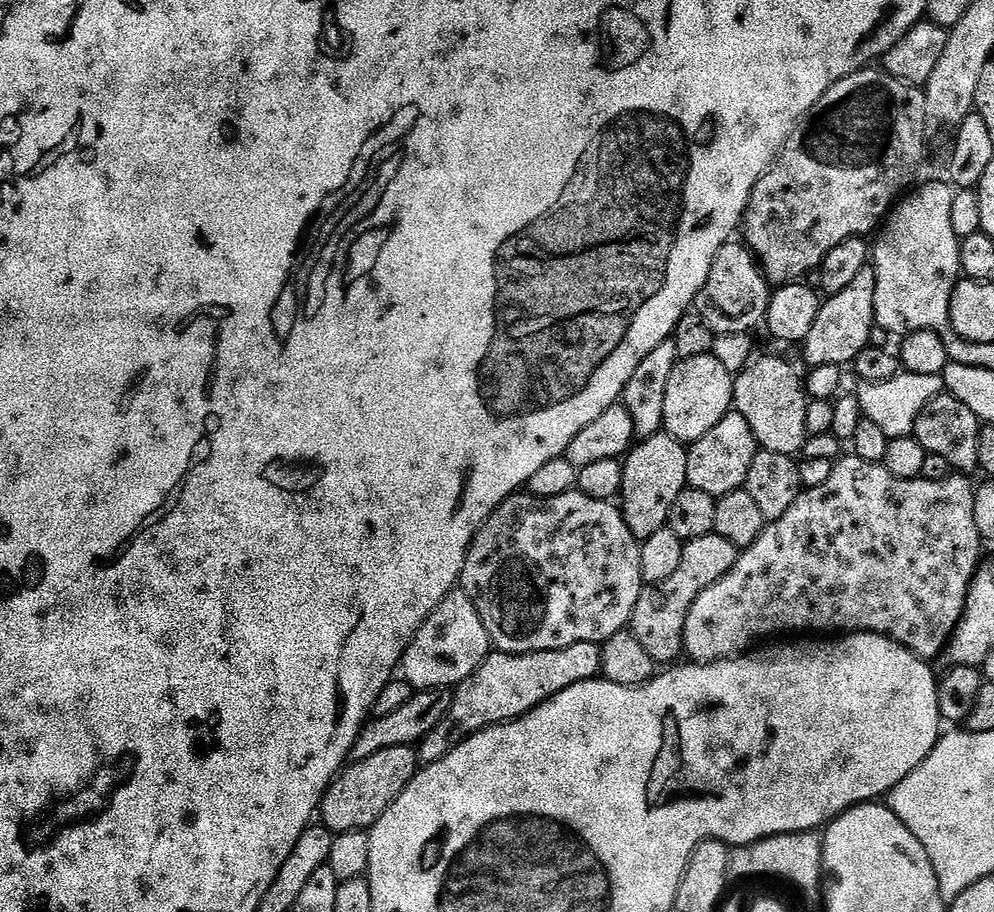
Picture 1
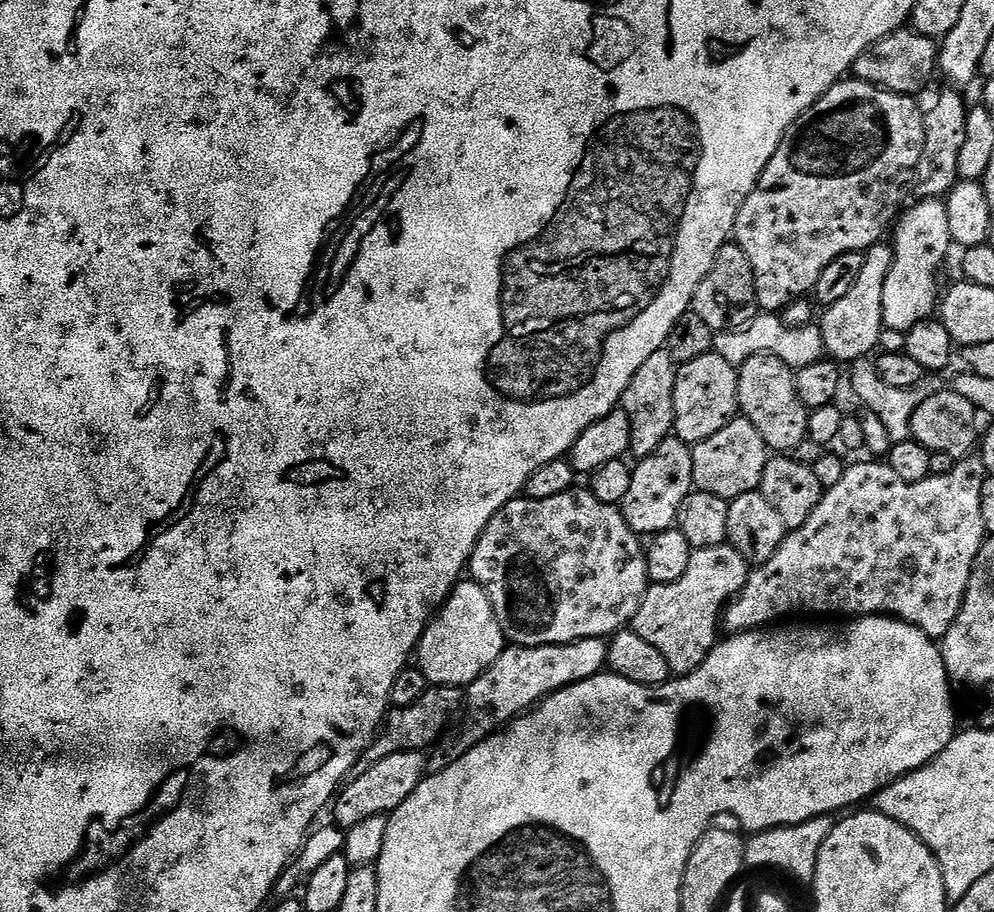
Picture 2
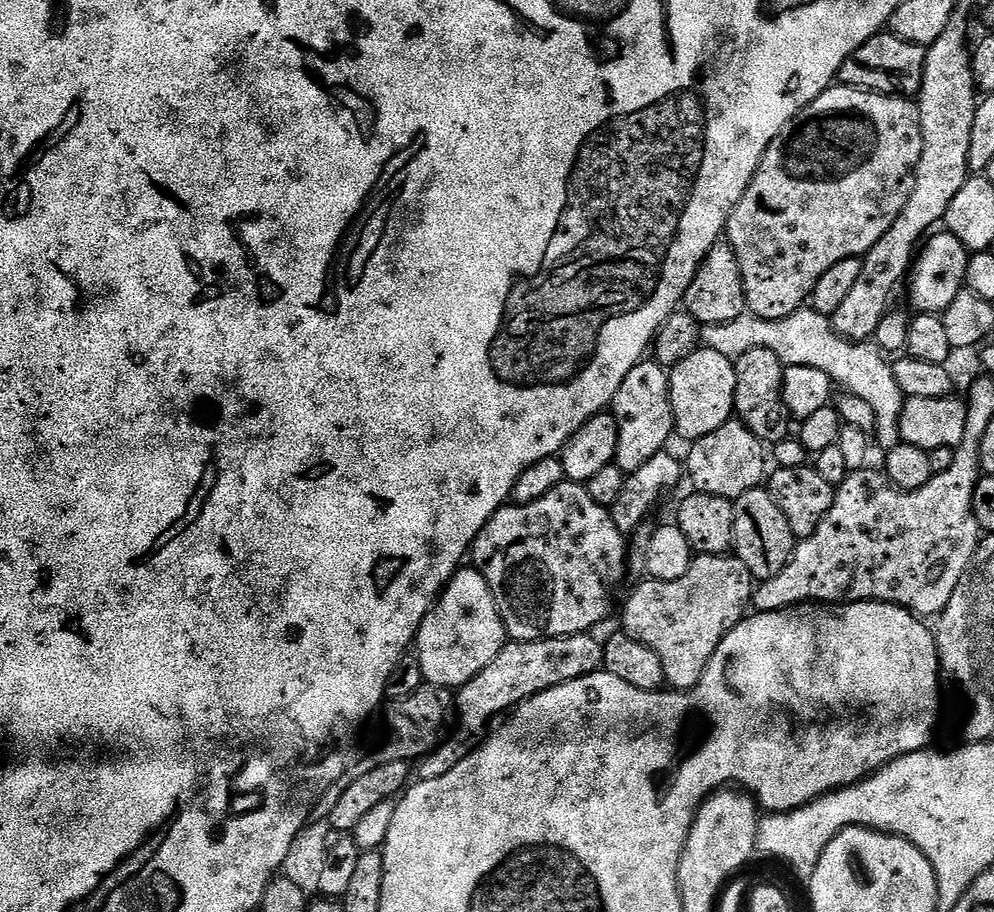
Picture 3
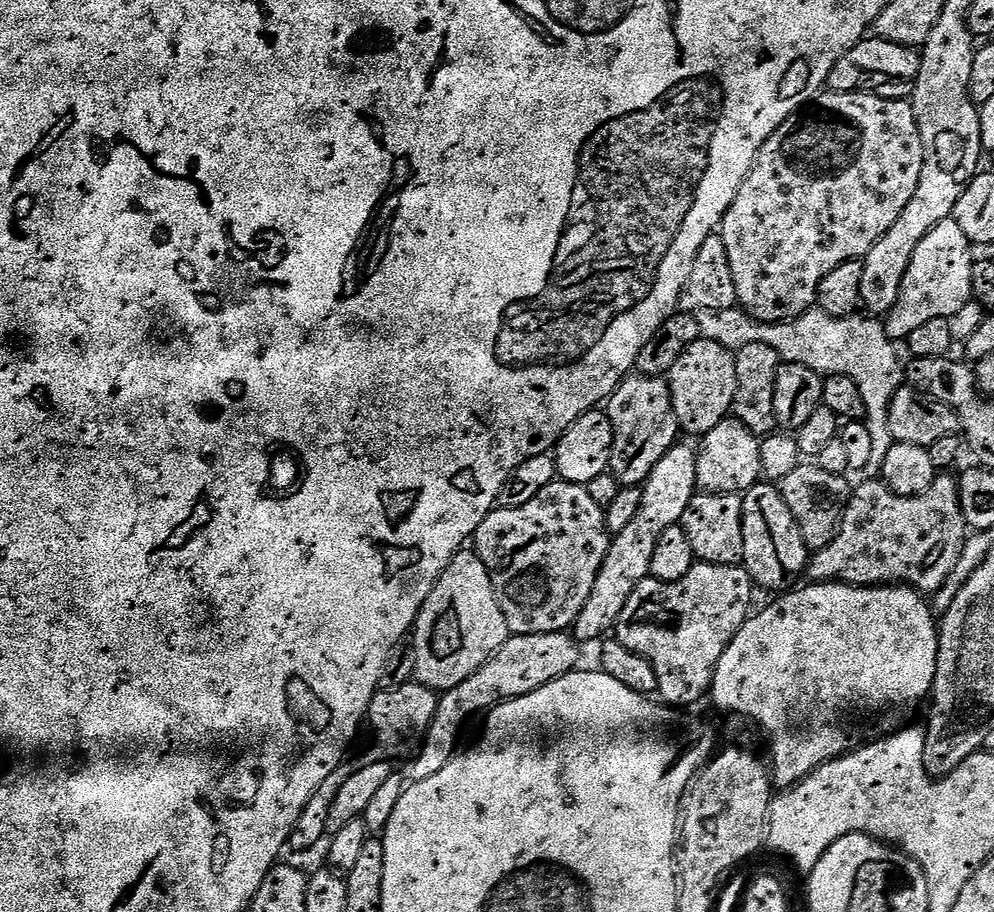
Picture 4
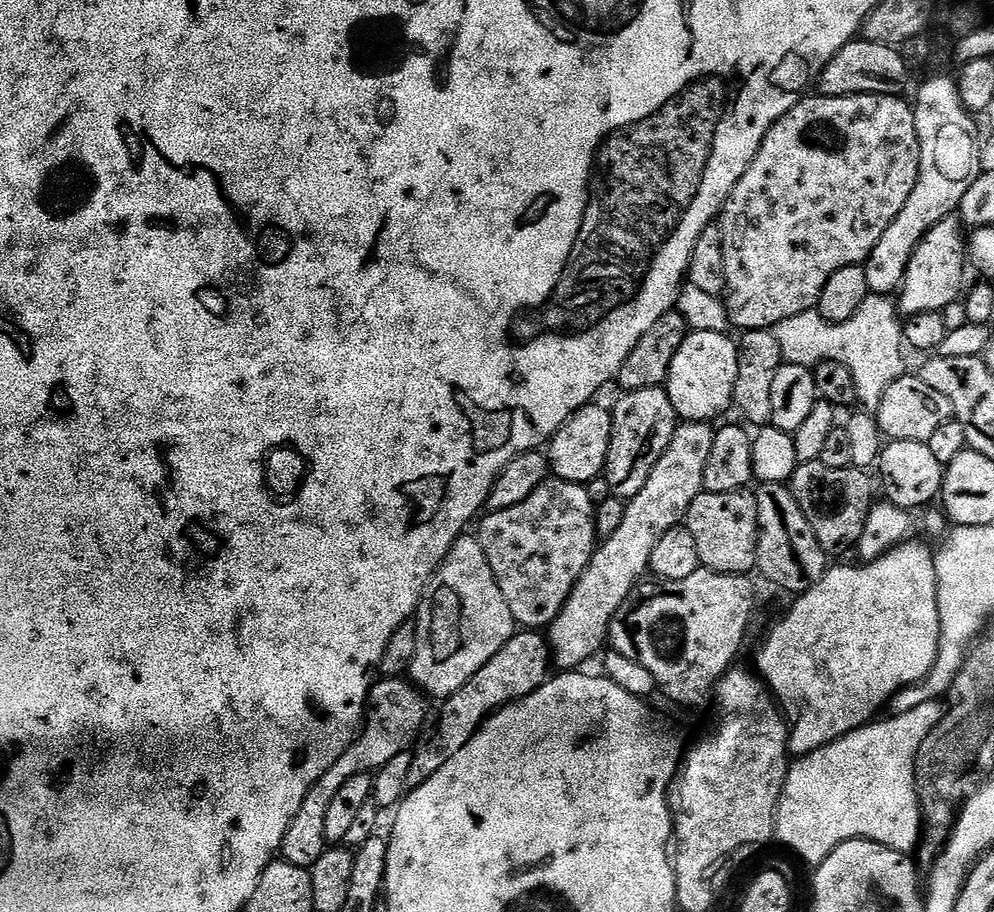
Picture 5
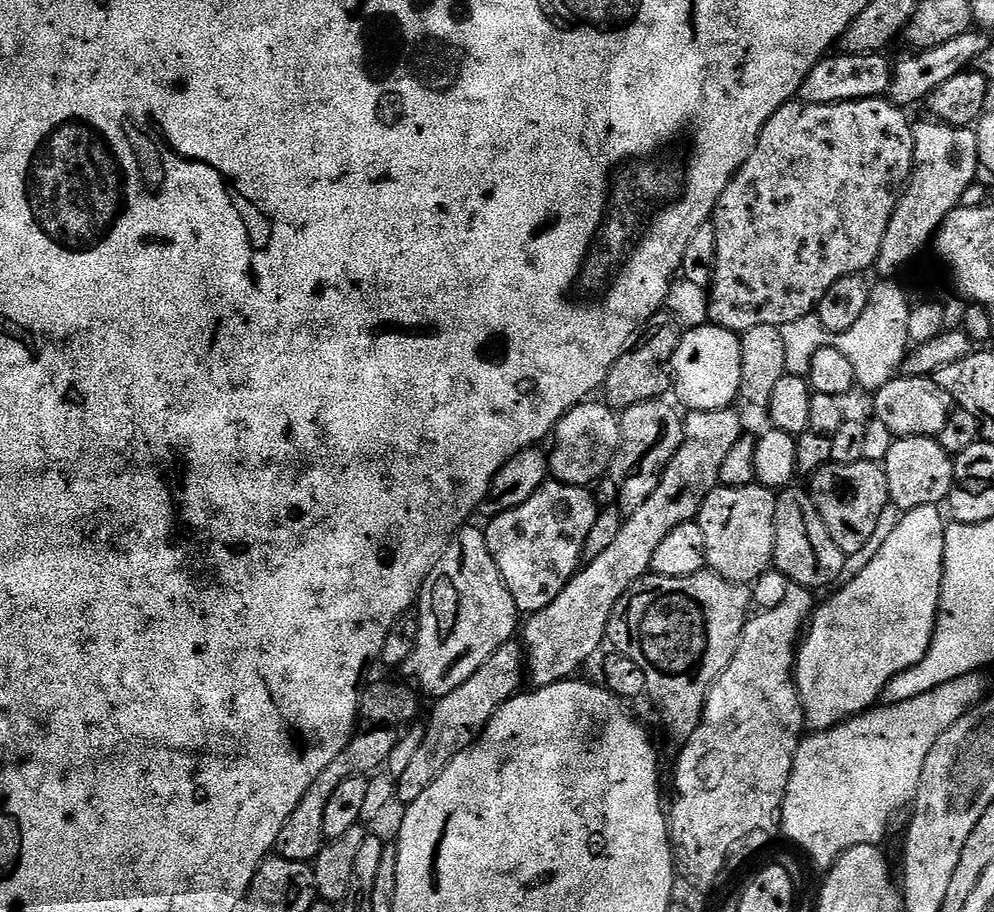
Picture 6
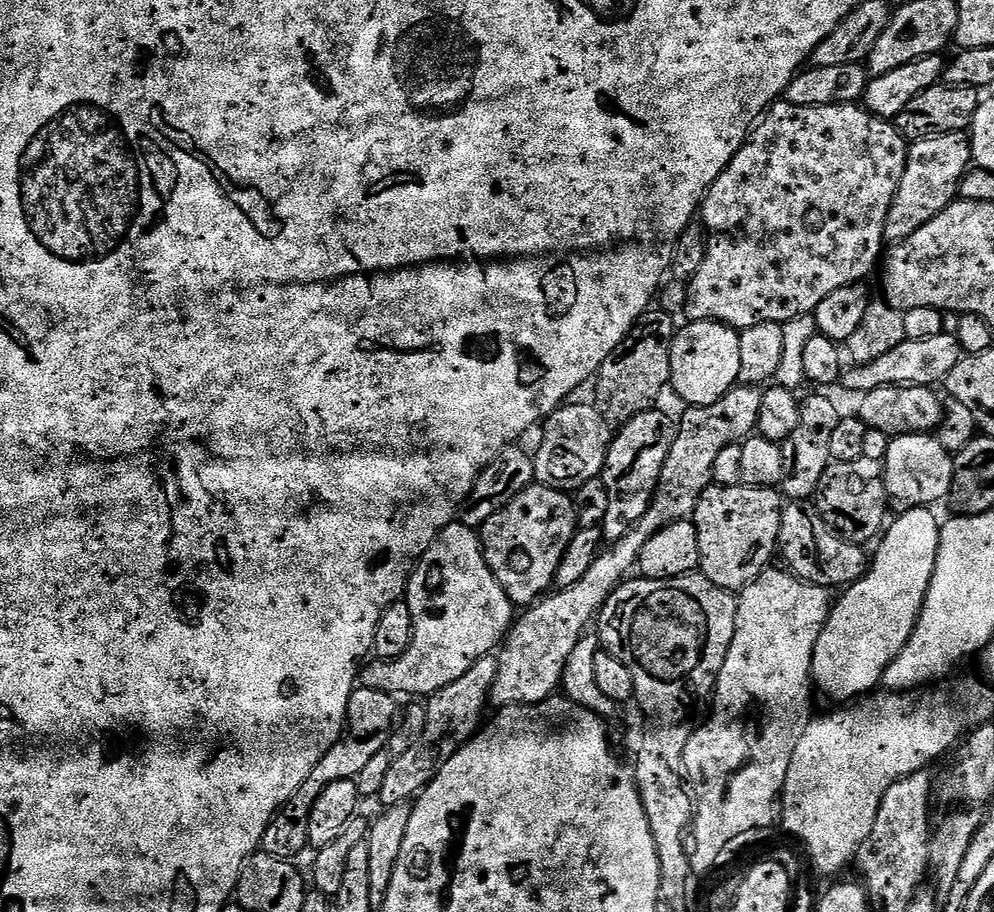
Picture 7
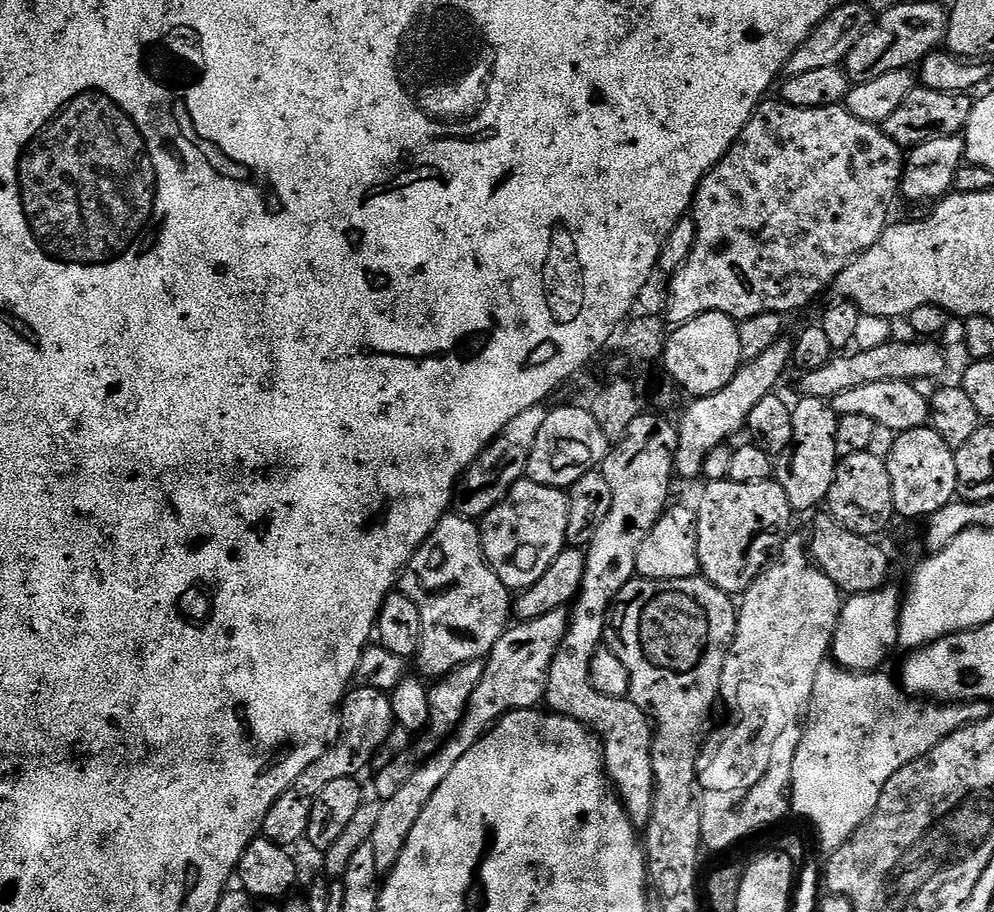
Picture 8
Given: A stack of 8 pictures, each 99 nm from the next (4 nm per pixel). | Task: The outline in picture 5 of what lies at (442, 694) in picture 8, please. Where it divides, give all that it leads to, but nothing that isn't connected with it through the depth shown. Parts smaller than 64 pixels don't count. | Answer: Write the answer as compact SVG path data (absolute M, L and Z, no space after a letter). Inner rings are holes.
M520 630L515 636L450 697L440 708L440 721L432 736L432 745L425 752L416 752L410 762L409 789L417 788L427 782L437 770L450 762L452 753L462 750L479 730L480 725L498 708L505 708L513 700L526 698L534 690L541 688L550 678L554 668L552 649L545 637L536 630Z

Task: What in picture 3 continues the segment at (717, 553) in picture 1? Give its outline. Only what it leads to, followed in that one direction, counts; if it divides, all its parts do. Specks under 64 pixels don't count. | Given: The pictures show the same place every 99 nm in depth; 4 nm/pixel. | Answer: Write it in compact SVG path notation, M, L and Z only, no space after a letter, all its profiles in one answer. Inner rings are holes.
M735 554L722 556L697 555L692 561L690 570L674 582L662 582L644 578L644 581L633 590L624 604L624 624L622 630L634 642L650 646L658 658L662 658L662 670L666 670L666 681L673 689L687 690L693 688L702 678L706 666L714 658L714 650L749 615L750 605L754 600L754 581L750 570Z

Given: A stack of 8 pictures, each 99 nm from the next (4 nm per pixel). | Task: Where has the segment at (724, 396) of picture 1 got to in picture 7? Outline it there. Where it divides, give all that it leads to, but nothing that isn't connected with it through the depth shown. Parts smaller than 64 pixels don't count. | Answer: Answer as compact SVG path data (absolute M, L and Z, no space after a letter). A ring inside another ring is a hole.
M694 320L677 331L672 340L670 354L671 391L676 391L688 406L705 408L718 398L722 398L737 387L740 378L740 363L738 362L739 331L729 328L718 320Z

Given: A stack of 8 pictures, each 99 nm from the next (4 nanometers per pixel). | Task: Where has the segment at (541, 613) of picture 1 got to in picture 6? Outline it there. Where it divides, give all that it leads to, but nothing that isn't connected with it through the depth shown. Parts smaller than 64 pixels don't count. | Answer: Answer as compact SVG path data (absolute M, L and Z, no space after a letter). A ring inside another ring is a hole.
M549 478L522 506L487 521L488 528L483 529L486 546L514 598L517 613L531 614L550 606L581 567L586 534L590 534L598 511L588 491L579 484L561 484Z

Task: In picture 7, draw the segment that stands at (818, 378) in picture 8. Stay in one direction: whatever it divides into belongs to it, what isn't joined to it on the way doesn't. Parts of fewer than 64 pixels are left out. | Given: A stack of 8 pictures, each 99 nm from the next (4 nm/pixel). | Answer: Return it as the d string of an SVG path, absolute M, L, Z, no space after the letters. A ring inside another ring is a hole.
M943 332L937 334L935 338L904 339L898 346L886 350L881 356L875 356L868 364L856 364L849 372L847 369L842 376L842 385L844 384L846 391L856 392L855 394L893 386L932 388L947 381L950 370L958 366L961 355L958 338L950 333Z

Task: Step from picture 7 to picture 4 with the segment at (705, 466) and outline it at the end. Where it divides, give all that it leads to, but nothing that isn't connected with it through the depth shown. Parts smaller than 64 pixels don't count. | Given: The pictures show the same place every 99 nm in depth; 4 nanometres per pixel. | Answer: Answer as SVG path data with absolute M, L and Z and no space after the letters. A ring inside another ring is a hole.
M677 442L670 450L666 450L666 454L662 454L662 458L658 458L658 466L650 470L642 485L642 506L638 506L638 514L634 514L626 530L611 537L608 553L594 582L594 590L590 598L586 598L586 606L582 614L578 614L574 625L577 641L599 641L615 629L616 619L622 614L630 594L634 594L642 581L649 579L650 558L654 558L654 546L658 546L658 538L683 521L690 502L698 494L697 478L698 462L693 445Z

